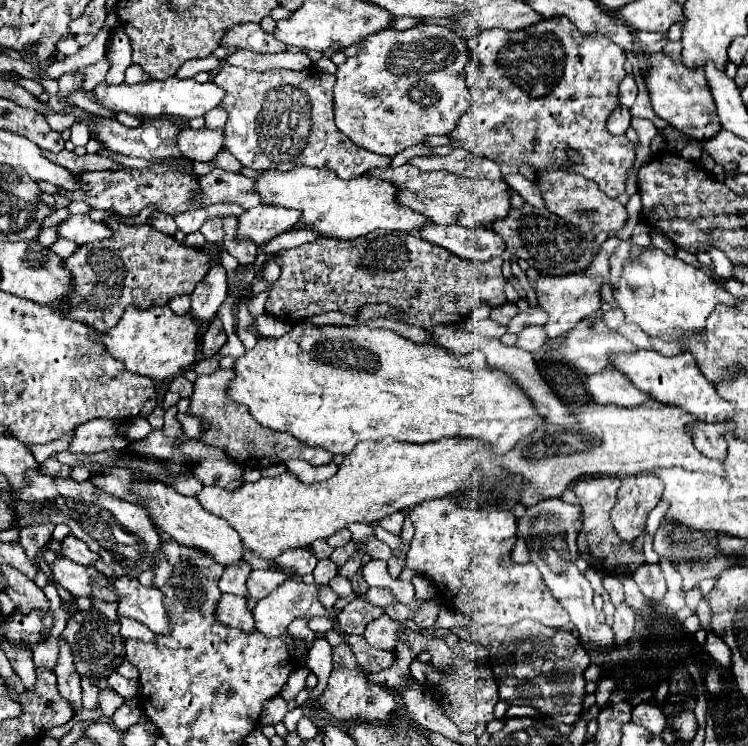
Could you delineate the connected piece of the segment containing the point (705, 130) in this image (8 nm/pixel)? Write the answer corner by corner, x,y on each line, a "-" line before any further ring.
664,51
648,53
646,61
650,65
646,71
646,85
648,85
654,113
658,117
662,117
664,121
668,121
680,133
692,135
700,141
714,137
722,127
720,127
720,121
716,115
716,105
714,105
712,93
708,89
706,77
704,77
704,69
684,67
684,63
680,59
674,59
672,55
668,55

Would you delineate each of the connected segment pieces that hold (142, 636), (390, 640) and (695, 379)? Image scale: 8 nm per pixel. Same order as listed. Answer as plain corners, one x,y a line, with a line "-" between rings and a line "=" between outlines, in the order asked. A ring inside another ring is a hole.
122,619
122,639
124,641
126,639
138,639
138,641
150,643
154,639
154,633
134,619
=
383,614
380,620
373,620
366,626
364,638
374,649
396,651
404,629
406,627
402,627
398,621
393,621
388,615
=
634,351
634,353
620,353
612,355
610,365
622,371
640,391
648,393
652,399
658,399
660,403
678,405
680,409
696,415
702,421
724,421
732,417
732,405
722,399
714,385
700,373
694,357
690,353
680,353
674,357
664,357
656,351

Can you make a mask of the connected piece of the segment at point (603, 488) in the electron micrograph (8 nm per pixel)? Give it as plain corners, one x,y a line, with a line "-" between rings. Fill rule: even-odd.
586,477
586,479
580,479
574,485
574,493
576,493
576,497
580,501
580,507
582,507
582,513
584,513
584,527
578,535
578,551
580,551
580,557
602,575
632,573
636,567
644,565
644,557
632,553
630,543
622,541
616,535
616,531
610,523
608,511
616,503
618,487
620,487
618,477

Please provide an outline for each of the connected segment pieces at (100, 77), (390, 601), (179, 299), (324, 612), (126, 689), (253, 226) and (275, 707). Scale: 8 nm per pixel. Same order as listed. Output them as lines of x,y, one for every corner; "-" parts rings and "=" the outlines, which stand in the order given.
106,56
94,65
78,69
77,72
82,72
85,76
84,89
86,90
87,97
92,99
92,89
104,81
105,76
110,68
110,63
=
370,587
364,597
366,597
372,605
378,605
378,607
388,607
388,605
394,605
394,603
396,603
396,597
392,595
392,591
382,589
382,587
=
177,295
174,296
168,303
171,309
178,315
186,314
190,311
190,296
189,295
=
288,579
268,597
260,599
252,611
256,629
262,631
268,639
280,637
286,633
286,627
292,619
304,617
336,617
334,609
324,609
318,601
316,585
306,585
302,581
=
116,671
108,677
108,685
120,693
124,699
130,699
130,697
138,697
140,693
140,683
138,681
130,681
130,679
124,679
122,675
118,675
=
258,205
240,215
240,227
236,231
236,241
252,241
258,247
264,247
270,239
278,237
284,231
290,231
300,217
300,211
=
278,695
276,699
268,701
266,707
262,709
262,717
260,717
260,723
270,723
270,725
276,725
284,719
284,715
288,713
288,705
286,701

